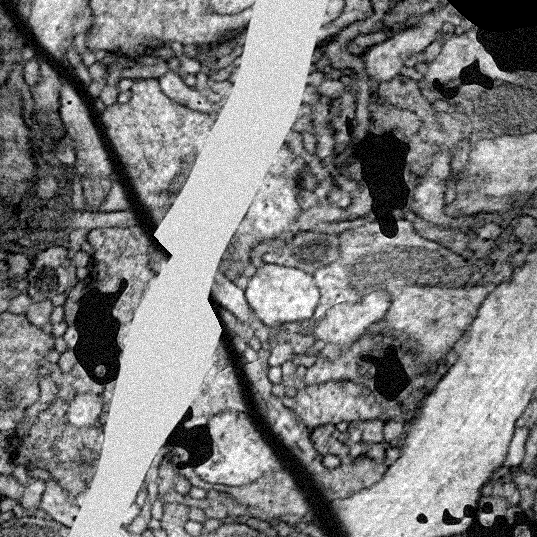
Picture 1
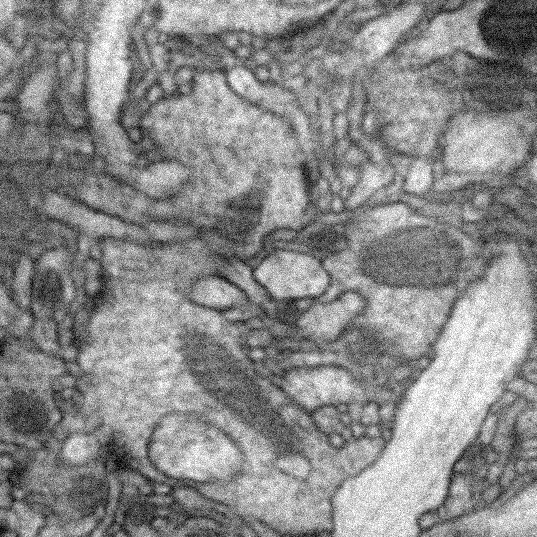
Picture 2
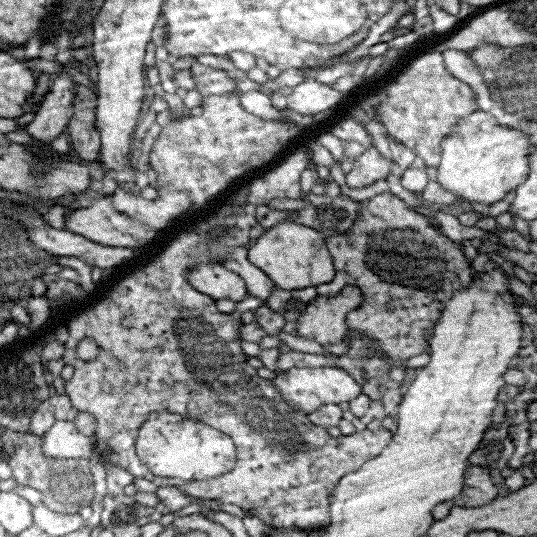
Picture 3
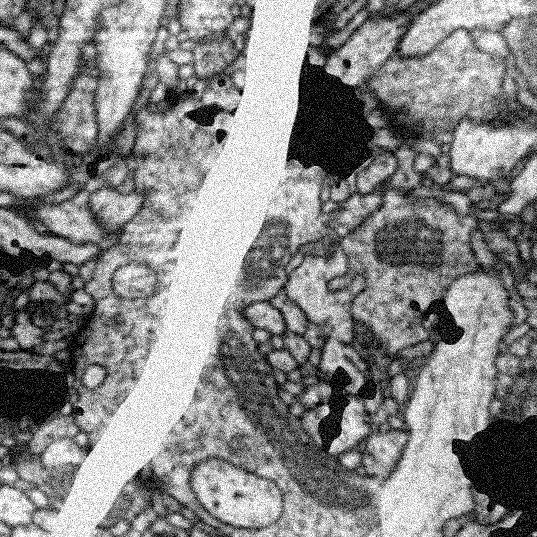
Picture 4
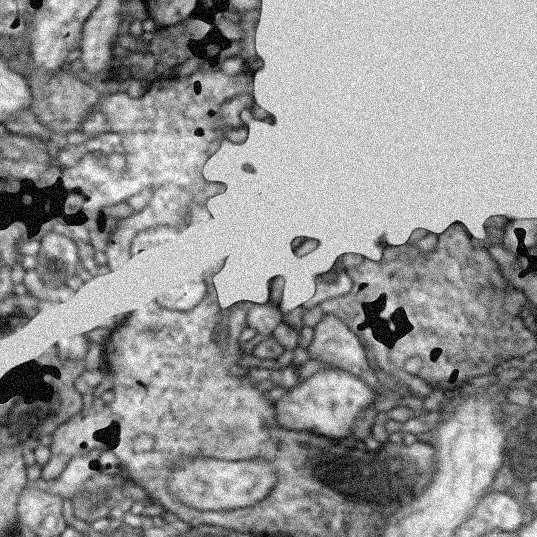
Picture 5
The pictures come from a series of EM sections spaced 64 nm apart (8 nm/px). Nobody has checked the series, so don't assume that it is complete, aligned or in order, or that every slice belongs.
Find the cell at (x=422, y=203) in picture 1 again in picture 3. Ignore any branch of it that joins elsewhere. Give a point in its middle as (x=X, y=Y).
(x=414, y=180)

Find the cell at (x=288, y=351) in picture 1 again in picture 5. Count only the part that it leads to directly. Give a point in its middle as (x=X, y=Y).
(x=267, y=349)

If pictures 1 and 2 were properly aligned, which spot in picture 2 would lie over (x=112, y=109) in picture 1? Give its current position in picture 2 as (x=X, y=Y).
(x=171, y=98)

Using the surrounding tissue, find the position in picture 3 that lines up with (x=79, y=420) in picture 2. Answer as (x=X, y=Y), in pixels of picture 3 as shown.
(x=67, y=402)

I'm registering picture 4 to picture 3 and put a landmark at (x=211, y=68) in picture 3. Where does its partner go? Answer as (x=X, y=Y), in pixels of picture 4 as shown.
(x=214, y=45)

